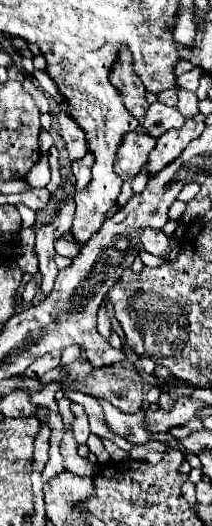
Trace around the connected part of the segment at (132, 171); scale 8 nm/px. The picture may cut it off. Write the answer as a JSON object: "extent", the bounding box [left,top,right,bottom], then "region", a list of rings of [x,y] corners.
{"extent":[114,132,156,182],"region":[[[142,132],[124,134],[122,144],[118,146],[118,152],[116,152],[116,162],[114,162],[114,170],[116,174],[120,174],[122,182],[132,180],[140,172],[140,168],[148,162],[148,154],[154,146],[156,146],[156,140],[148,134],[142,134]]]}

